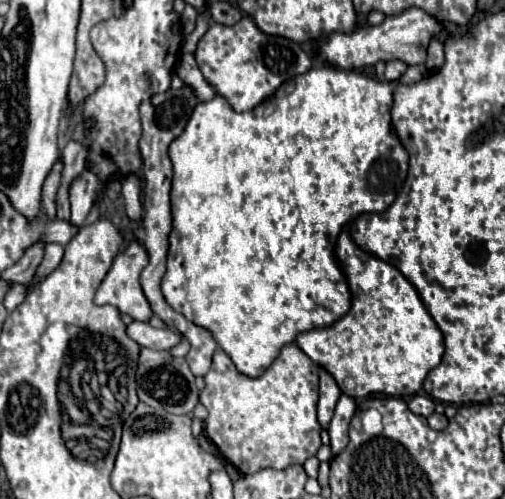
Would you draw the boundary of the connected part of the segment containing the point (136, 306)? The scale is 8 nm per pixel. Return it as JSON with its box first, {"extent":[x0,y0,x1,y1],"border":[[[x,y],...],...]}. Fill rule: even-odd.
{"extent":[95,240,151,322],"border":[[[133,240],[123,252],[119,252],[115,256],[111,270],[107,272],[105,280],[101,282],[101,286],[95,294],[95,304],[111,304],[119,312],[129,314],[133,320],[147,322],[151,318],[151,308],[149,308],[149,302],[147,302],[147,298],[141,290],[141,284],[139,284],[139,274],[145,266],[147,266],[147,250],[137,240]]]}

